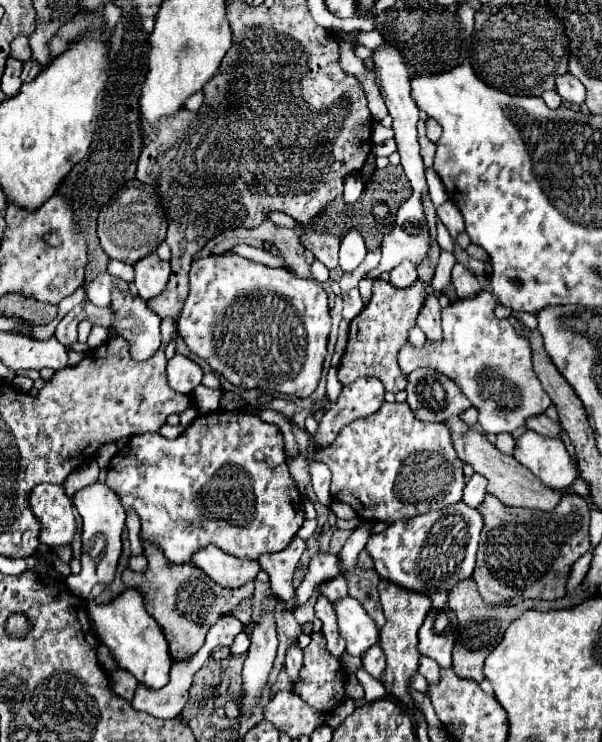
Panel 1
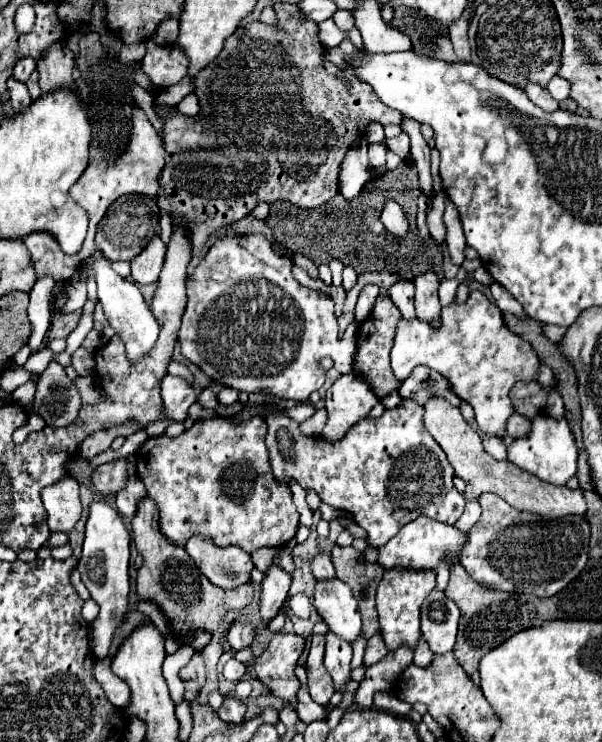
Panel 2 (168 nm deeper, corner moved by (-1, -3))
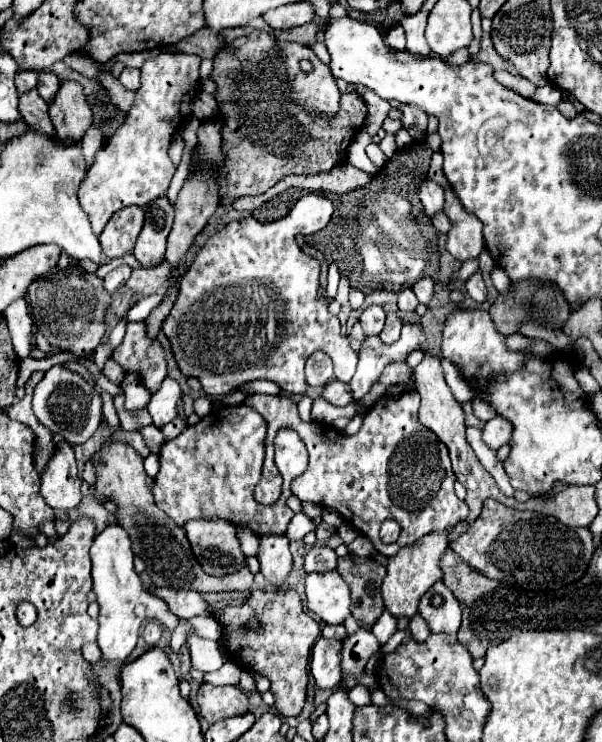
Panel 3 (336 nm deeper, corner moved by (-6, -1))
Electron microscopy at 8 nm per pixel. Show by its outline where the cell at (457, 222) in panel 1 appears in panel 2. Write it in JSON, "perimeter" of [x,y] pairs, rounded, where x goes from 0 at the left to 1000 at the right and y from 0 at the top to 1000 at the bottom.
{"perimeter":[[[729,260],[729,263],[719,263],[716,268],[716,279],[709,282],[709,303],[713,303],[713,314],[716,319],[736,330],[739,327],[739,301],[736,301],[736,284],[739,284],[739,263]]]}

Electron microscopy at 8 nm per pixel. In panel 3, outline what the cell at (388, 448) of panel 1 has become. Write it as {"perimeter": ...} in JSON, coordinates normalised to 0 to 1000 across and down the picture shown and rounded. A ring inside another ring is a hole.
{"perimeter":[[[691,527],[654,535],[635,532],[611,549],[598,581],[585,589],[548,573],[532,573],[528,567],[502,567],[492,543],[478,535],[415,532],[409,543],[442,565],[439,632],[422,659],[422,670],[435,681],[452,681],[465,670],[468,646],[455,623],[455,590],[462,578],[475,575],[488,578],[515,608],[515,627],[502,643],[485,648],[485,664],[502,678],[512,675],[561,689],[575,705],[615,724],[628,745],[651,751],[661,740],[688,732],[701,721],[744,713],[774,699],[777,681],[754,667],[757,643],[748,629],[744,605],[691,562],[698,546],[698,532]],[[641,699],[658,699],[668,710],[661,729],[648,735],[635,732],[628,724],[628,713]]]}

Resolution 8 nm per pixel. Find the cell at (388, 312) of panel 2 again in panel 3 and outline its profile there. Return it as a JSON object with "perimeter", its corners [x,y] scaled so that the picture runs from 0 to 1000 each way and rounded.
{"perimeter":[[[648,422],[645,427],[641,427],[641,438],[638,438],[638,443],[631,446],[631,460],[638,460],[638,462],[654,462],[661,454],[664,454],[664,443],[668,443],[668,435],[664,435],[664,430],[661,430],[661,425],[658,422]]]}

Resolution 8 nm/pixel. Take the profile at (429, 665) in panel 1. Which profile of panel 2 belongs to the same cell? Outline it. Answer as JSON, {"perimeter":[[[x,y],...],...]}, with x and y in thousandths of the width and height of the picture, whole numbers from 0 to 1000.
{"perimeter":[[[699,861],[696,869],[693,869],[693,875],[689,875],[686,894],[689,894],[693,899],[713,899],[713,896],[716,896],[716,888],[719,888],[719,880],[716,880],[716,875],[709,872],[706,861]]]}

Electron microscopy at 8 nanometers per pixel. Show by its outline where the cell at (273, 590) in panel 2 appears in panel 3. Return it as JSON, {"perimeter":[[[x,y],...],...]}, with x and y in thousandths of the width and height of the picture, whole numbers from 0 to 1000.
{"perimeter":[[[432,724],[429,737],[429,756],[435,775],[452,788],[468,788],[478,780],[478,772],[485,767],[485,748],[478,737],[478,724]]]}

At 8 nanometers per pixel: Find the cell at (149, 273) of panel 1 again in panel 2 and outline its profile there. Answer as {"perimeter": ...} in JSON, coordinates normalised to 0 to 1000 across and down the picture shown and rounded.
{"perimeter":[[[257,317],[251,322],[251,327],[228,344],[218,349],[218,373],[224,381],[231,384],[254,384],[261,381],[267,363],[271,363],[271,349],[274,349],[277,333],[274,327],[264,322],[264,317]]]}

